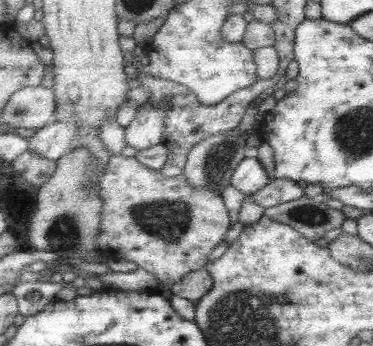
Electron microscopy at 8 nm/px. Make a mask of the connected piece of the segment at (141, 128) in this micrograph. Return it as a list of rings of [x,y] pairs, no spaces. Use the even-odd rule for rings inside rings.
[[[145,104],[134,120],[124,128],[125,143],[137,151],[146,150],[163,142],[166,108]]]

